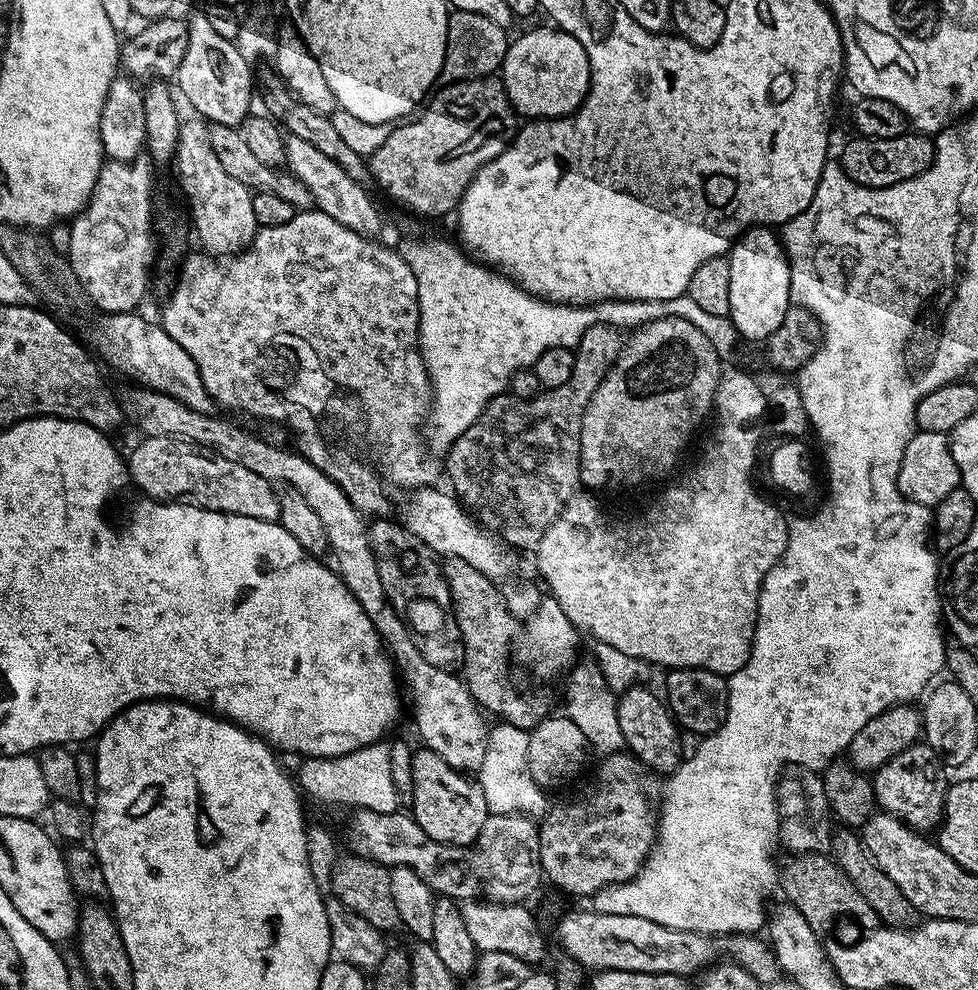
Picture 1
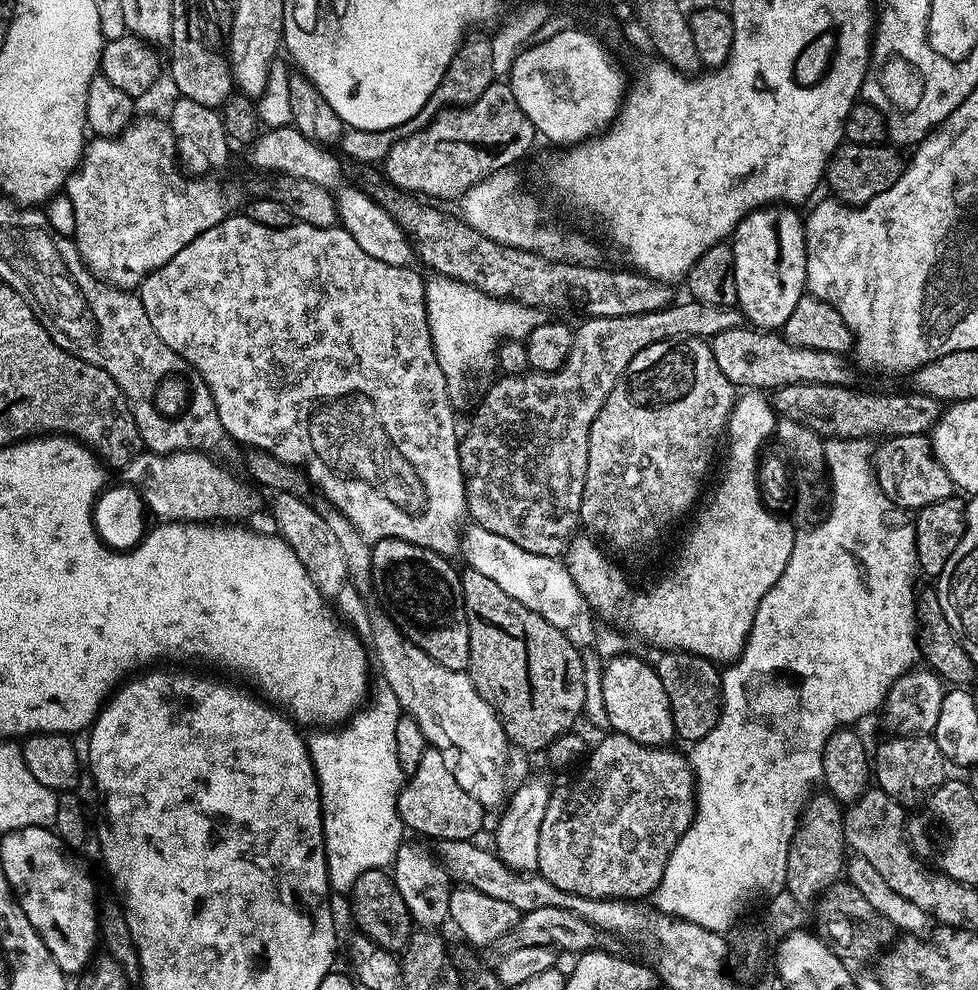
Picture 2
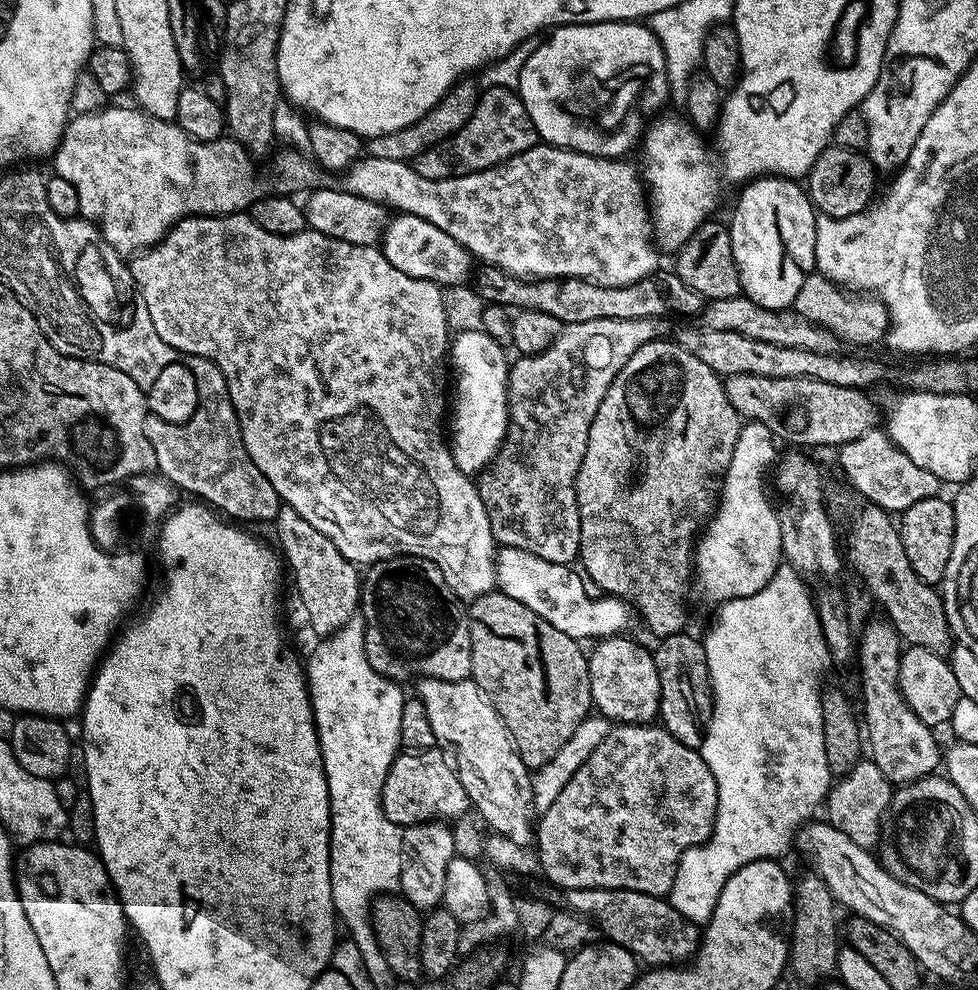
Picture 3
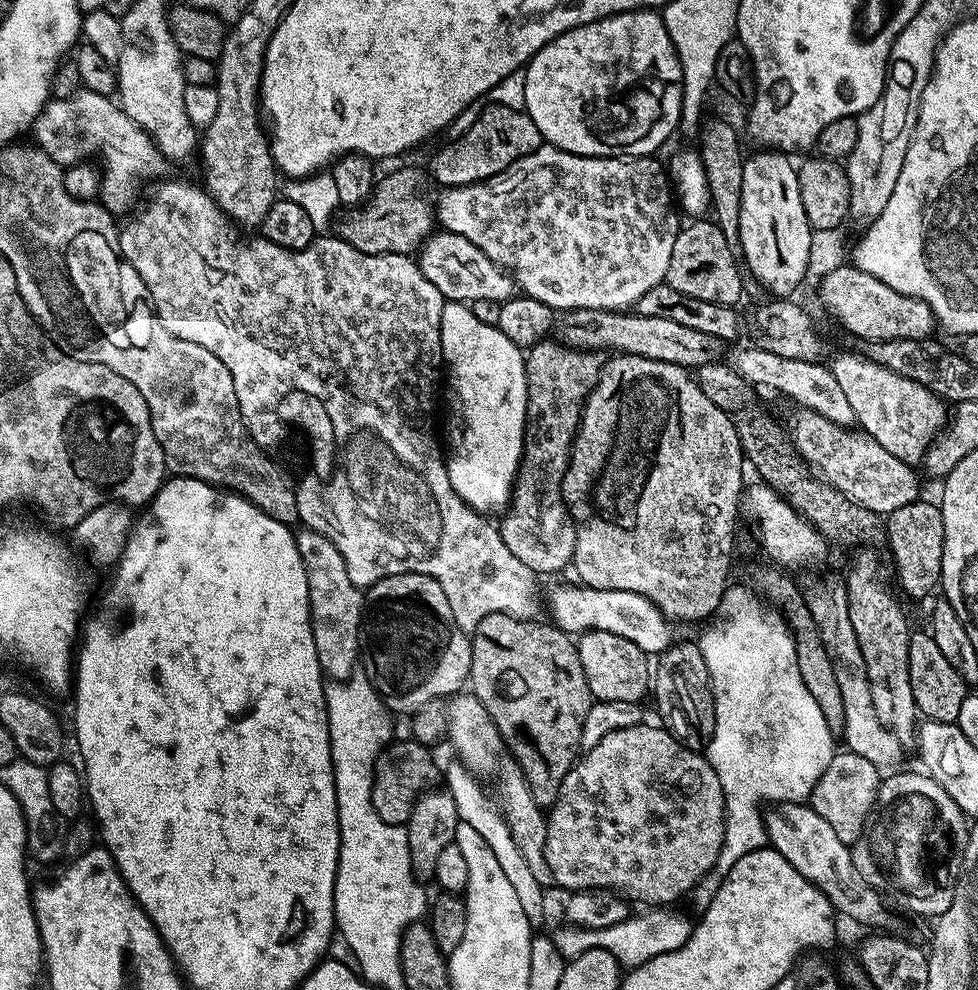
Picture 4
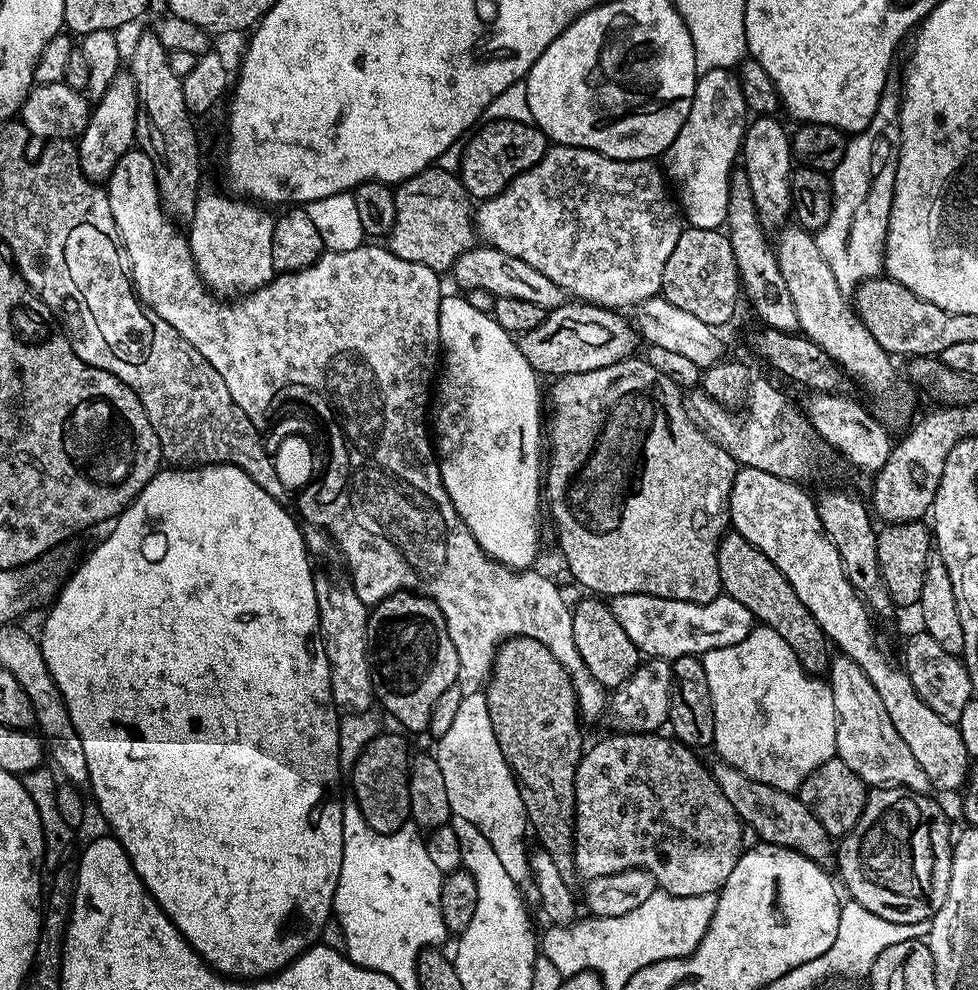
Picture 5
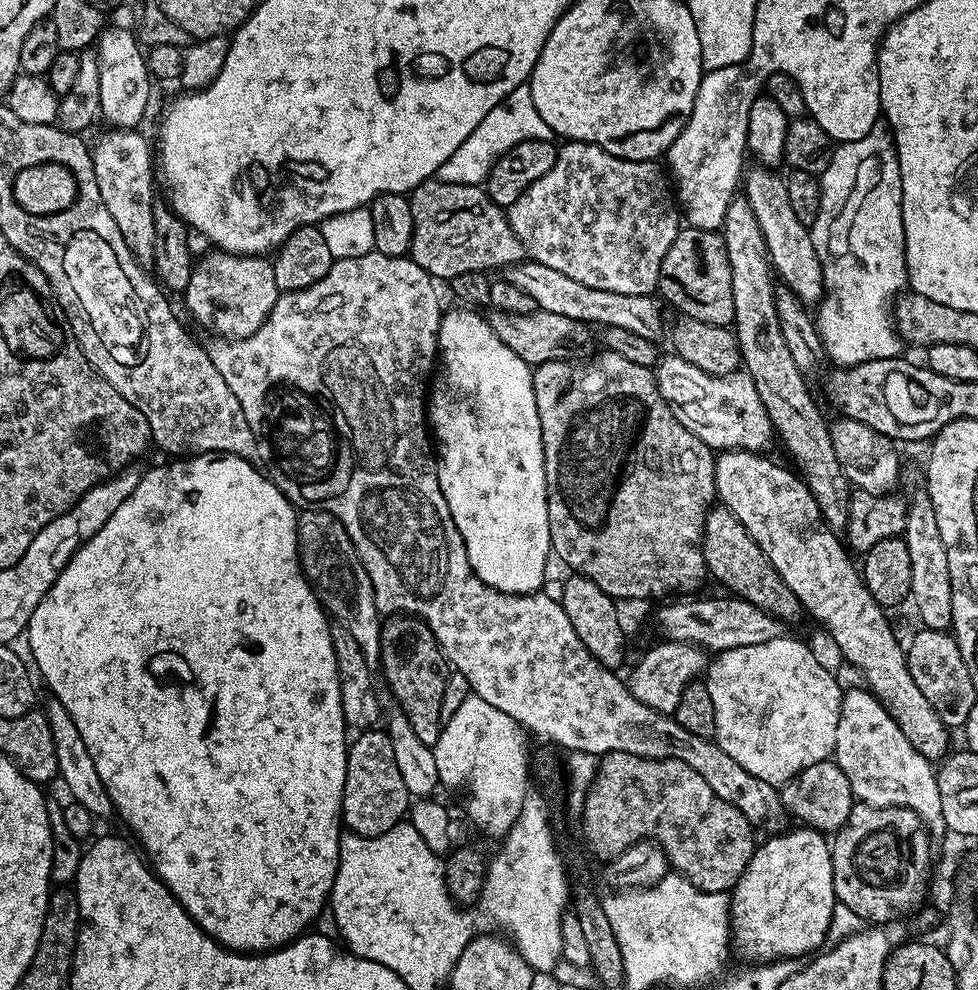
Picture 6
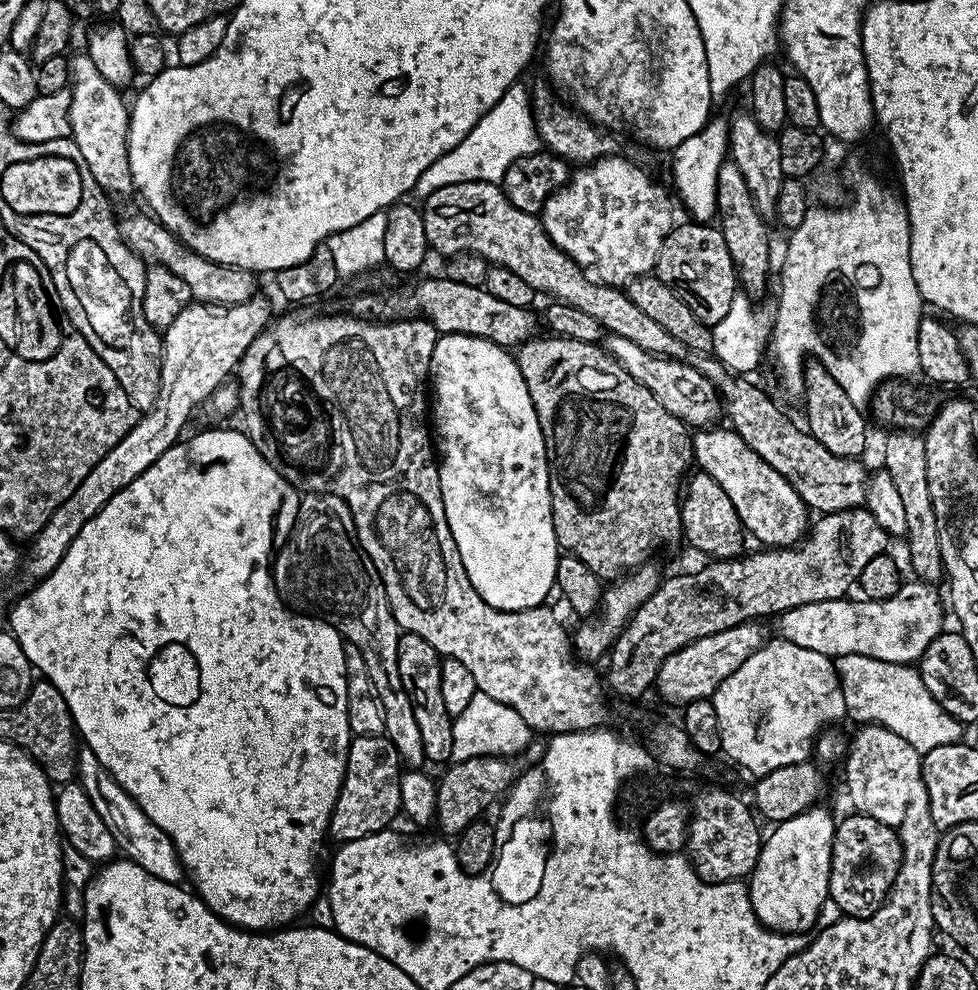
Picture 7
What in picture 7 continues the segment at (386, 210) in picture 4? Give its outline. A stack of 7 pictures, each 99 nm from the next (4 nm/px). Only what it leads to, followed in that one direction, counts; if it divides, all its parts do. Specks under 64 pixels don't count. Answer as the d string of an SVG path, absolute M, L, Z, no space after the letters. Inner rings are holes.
M475 180L458 182L454 186L442 186L423 201L422 215L426 226L428 247L433 253L441 252L444 258L461 254L481 256L483 260L488 261L489 265L514 270L514 274L521 276L525 282L530 282L530 286L536 289L537 293L549 292L553 301L569 304L585 314L590 314L602 324L608 334L630 338L634 346L642 346L642 350L661 358L683 361L689 359L690 351L686 345L674 338L665 327L654 322L654 319L650 318L645 311L641 311L641 308L631 301L623 287L613 287L610 284L597 282L583 268L578 267L565 252L558 250L558 246L554 246L554 242L546 234L544 225L539 219L533 213L518 210L518 206L514 206L514 202L506 198L504 189L499 183Z

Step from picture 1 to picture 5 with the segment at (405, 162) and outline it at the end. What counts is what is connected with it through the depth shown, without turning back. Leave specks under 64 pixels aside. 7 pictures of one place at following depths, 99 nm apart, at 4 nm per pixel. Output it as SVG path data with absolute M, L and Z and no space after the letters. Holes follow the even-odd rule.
M494 120L477 127L472 141L462 148L458 175L473 201L483 202L497 196L511 180L534 166L548 152L550 141L535 124Z

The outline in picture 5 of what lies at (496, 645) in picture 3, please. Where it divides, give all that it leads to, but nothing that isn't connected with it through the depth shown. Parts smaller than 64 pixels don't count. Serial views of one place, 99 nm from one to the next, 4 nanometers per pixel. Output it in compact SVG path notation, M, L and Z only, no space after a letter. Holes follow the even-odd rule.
M511 636L496 651L486 695L490 722L520 785L522 806L526 806L534 836L536 832L535 843L554 858L554 866L566 883L575 885L575 774L585 744L580 737L581 721L570 674L542 642Z

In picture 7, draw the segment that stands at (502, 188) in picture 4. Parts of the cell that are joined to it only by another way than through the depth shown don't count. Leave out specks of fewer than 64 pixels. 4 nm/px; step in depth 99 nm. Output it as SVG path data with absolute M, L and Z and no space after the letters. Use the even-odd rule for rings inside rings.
M620 154L601 156L587 166L577 167L569 175L568 183L545 202L538 219L558 250L565 252L599 283L613 287L625 287L634 279L649 275L656 267L662 242L676 224L667 192L640 167L620 157Z

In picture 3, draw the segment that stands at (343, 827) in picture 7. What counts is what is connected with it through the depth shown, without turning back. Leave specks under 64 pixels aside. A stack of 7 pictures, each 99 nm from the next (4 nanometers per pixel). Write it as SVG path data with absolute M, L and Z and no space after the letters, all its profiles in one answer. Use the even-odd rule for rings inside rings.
M439 747L425 752L401 751L390 766L380 797L386 818L401 826L429 822L455 822L470 810L466 790Z

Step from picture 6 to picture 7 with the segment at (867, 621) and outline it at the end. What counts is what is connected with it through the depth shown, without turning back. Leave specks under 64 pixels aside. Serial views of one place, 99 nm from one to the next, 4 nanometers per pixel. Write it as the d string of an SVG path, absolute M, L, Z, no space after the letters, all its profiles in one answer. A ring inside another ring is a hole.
M708 426L692 436L692 455L699 471L708 472L734 502L741 525L749 537L761 540L770 548L790 548L804 539L810 528L810 509L802 502L798 490L774 470L731 427Z

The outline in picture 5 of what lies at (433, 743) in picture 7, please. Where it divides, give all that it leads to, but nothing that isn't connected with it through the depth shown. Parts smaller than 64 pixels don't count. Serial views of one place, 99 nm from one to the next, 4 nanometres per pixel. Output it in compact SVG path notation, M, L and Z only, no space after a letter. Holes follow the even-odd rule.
M396 592L371 605L368 614L368 672L372 675L375 699L401 724L399 727L405 733L427 733L434 702L438 702L440 695L461 679L458 650L454 642L450 642L448 623L430 597L418 592Z

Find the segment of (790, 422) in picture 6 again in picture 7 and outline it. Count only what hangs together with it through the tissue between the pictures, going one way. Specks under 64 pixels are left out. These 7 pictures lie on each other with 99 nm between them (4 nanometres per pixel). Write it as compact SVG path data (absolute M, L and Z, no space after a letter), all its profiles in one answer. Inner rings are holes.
M725 162L718 170L716 210L720 233L726 238L730 258L736 263L743 291L748 294L762 291L768 284L768 263L772 260L772 244L768 241L768 228L764 225L767 223L754 204L745 175L731 162Z

